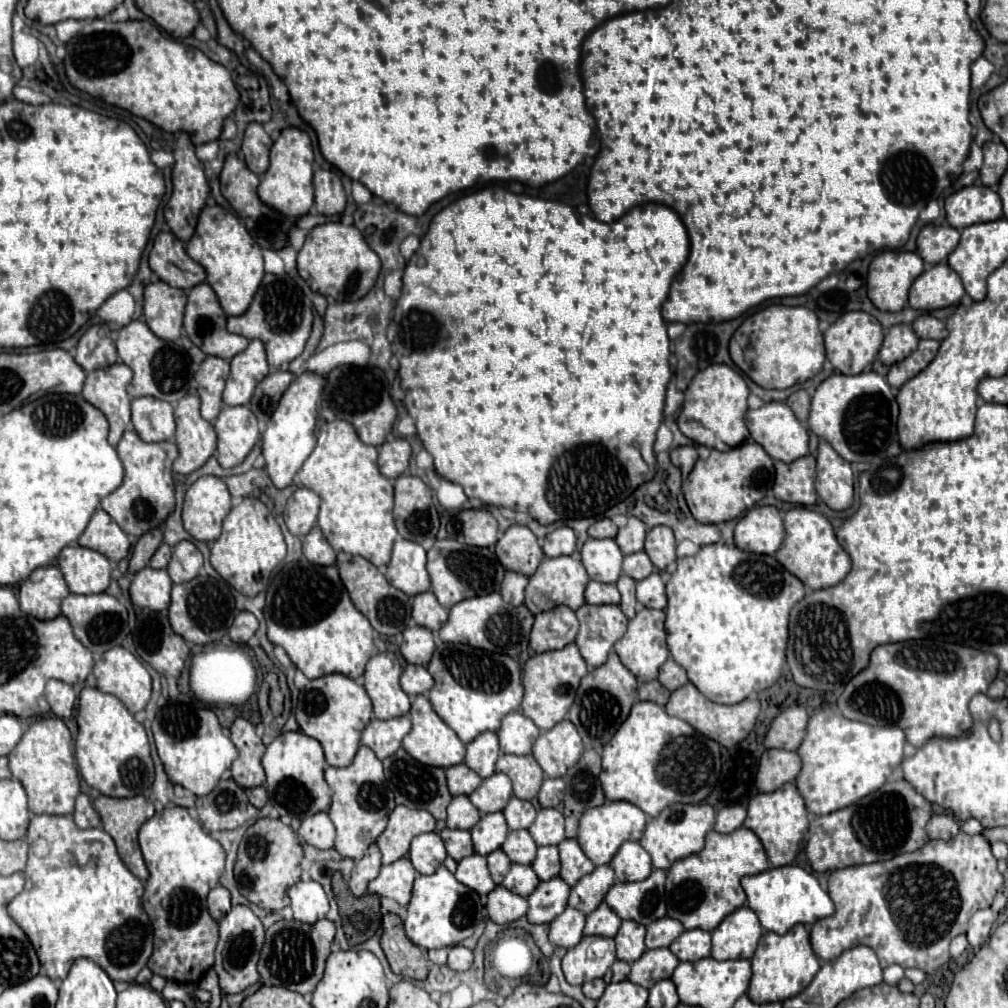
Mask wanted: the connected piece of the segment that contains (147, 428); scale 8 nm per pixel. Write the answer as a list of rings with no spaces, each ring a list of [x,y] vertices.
[[[134,398],[132,424],[144,442],[164,442],[174,436],[174,410],[158,398]]]

